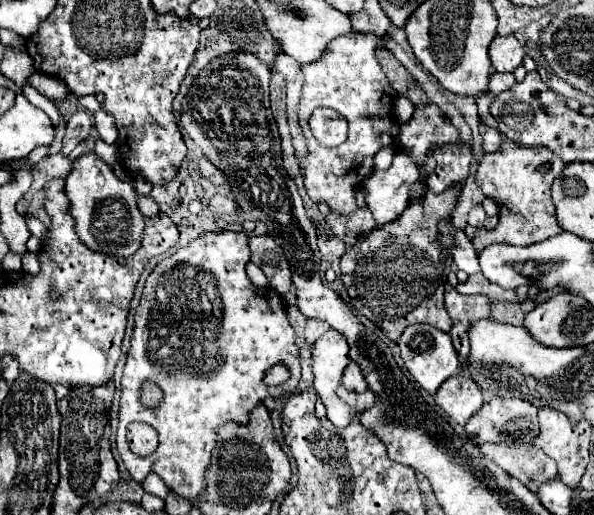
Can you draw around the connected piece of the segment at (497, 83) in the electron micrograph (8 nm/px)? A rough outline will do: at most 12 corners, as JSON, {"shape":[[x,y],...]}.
{"shape":[[492,73],[490,93],[512,89],[512,73]]}

